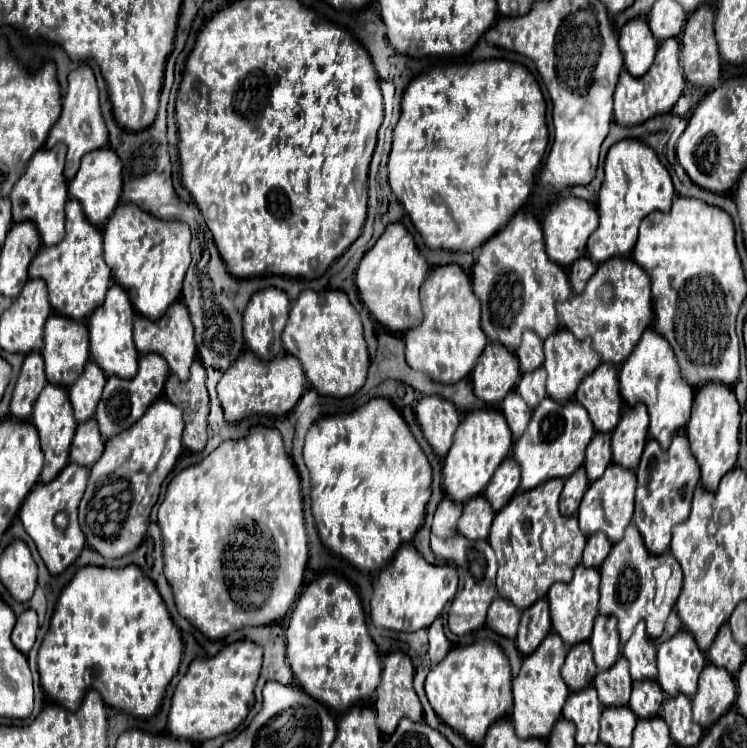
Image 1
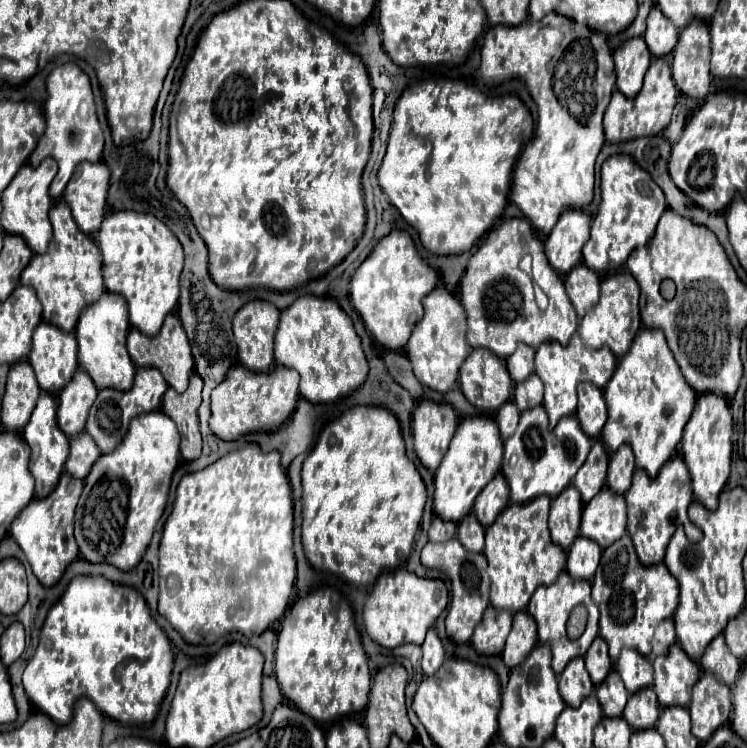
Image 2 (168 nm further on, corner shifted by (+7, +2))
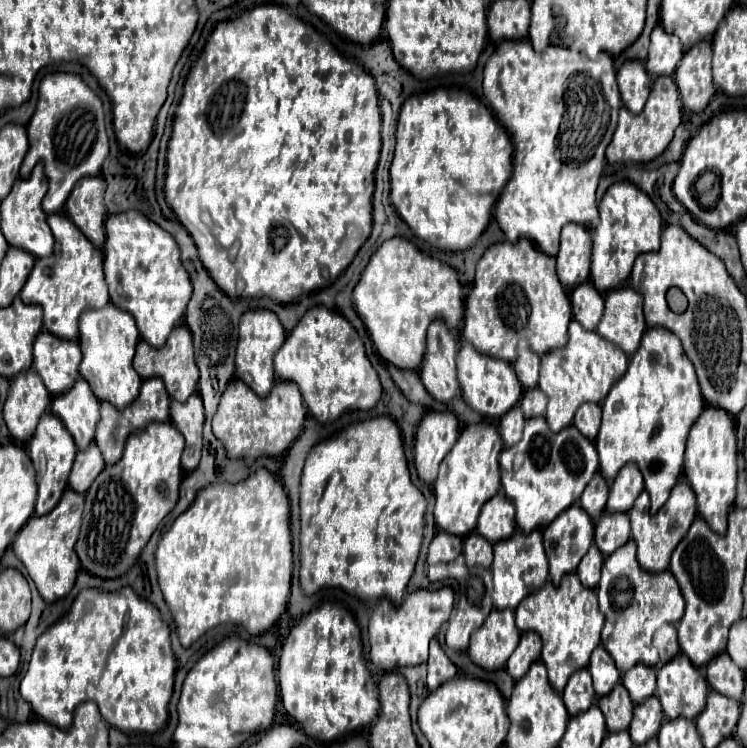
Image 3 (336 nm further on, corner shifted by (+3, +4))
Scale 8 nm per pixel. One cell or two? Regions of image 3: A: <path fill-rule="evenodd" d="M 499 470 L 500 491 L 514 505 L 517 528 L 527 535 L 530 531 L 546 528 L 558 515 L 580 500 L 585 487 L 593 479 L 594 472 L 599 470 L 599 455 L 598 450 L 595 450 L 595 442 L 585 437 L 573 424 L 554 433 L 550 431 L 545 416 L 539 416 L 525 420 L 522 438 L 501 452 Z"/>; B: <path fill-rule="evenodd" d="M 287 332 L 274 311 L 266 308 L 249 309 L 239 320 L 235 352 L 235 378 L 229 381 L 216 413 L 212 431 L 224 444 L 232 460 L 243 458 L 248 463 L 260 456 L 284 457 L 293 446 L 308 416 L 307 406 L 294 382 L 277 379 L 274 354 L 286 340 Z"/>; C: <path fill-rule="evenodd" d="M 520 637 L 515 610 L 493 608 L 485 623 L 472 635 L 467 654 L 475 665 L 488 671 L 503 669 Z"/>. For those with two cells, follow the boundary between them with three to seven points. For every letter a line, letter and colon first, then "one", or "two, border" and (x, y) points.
A: one
B: two, border (235, 378), (240, 378), (260, 396), (266, 396), (277, 379)
C: one

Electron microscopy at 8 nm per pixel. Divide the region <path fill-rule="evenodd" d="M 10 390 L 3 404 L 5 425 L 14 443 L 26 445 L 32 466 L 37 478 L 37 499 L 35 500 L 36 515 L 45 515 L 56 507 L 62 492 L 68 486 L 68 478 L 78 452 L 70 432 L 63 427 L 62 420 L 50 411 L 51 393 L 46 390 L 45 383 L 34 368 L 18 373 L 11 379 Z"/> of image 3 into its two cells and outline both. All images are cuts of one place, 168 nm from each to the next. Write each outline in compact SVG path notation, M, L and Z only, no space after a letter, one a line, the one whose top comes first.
M34 368L18 373L9 387L3 404L5 425L14 443L26 444L37 431L42 414L50 411L52 396Z
M51 411L42 414L42 418L39 419L37 425L37 431L25 445L27 455L30 455L32 466L35 469L38 485L34 514L45 515L45 513L52 511L56 507L61 499L62 492L69 487L68 478L78 448L74 444L74 439L71 438L70 432L66 427L63 427L62 420L53 415Z

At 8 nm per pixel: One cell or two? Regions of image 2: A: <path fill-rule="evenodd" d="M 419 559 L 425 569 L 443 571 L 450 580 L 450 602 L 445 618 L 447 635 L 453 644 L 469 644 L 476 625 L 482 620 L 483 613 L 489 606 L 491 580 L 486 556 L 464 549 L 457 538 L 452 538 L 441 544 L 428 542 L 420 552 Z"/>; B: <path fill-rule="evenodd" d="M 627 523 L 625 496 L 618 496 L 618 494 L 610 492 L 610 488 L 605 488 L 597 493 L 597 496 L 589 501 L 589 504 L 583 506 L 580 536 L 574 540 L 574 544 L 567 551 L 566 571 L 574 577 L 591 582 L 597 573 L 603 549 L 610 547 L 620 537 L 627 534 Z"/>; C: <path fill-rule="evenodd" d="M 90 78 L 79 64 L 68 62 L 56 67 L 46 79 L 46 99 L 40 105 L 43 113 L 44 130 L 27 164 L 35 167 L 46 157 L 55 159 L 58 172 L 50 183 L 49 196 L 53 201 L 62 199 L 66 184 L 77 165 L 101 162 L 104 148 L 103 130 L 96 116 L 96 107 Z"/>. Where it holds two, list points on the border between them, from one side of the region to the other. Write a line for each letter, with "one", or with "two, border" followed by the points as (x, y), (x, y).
A: one
B: two, border (580, 536), (592, 540), (602, 550)
C: one

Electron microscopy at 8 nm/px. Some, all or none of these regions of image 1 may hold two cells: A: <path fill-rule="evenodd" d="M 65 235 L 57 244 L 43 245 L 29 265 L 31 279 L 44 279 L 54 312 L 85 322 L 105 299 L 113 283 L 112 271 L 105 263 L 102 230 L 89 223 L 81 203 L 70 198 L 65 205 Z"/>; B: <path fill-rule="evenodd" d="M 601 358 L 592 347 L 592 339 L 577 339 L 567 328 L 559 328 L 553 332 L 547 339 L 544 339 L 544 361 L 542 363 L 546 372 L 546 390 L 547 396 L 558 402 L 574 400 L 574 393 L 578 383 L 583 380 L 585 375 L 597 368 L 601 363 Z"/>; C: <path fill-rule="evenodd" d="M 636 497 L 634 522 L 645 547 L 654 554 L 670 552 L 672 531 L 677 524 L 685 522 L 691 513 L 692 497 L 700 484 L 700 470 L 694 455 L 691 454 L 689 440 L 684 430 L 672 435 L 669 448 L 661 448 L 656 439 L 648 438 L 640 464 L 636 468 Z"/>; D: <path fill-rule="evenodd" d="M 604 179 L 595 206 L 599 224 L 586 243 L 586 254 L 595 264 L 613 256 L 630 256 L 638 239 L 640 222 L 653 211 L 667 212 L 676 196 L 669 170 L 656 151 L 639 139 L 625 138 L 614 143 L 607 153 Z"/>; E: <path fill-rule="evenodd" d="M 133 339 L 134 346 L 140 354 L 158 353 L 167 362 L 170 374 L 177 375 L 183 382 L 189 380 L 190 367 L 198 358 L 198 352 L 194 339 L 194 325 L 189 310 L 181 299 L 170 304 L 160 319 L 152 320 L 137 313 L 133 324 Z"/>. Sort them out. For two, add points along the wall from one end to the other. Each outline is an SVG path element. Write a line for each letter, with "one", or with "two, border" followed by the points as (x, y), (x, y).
A: one
B: one
C: one
D: one
E: one

